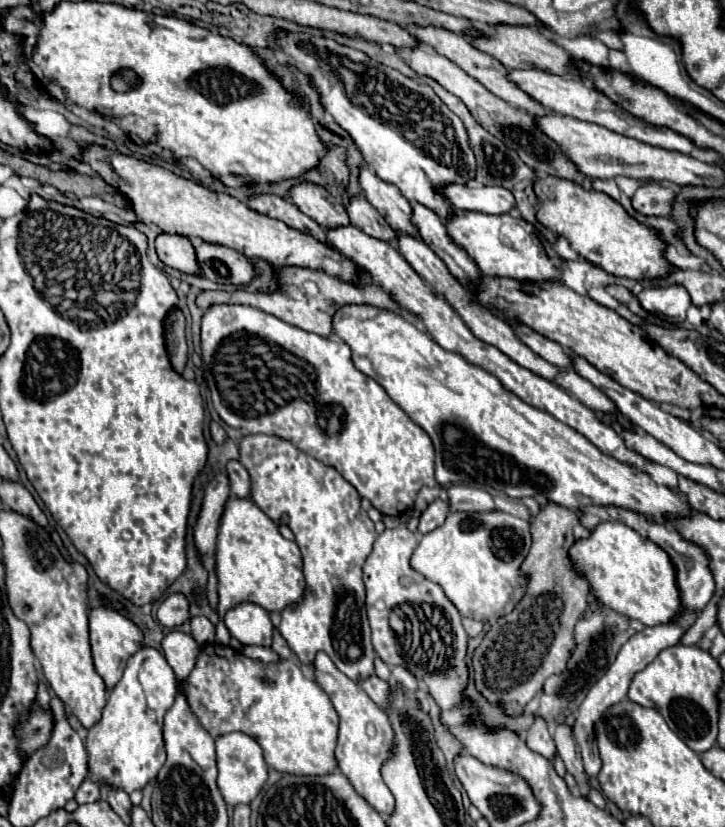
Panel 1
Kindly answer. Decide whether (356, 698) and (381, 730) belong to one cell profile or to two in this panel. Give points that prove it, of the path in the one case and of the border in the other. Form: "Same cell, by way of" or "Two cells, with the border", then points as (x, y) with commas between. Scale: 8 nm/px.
Same cell, by way of (378, 721)

